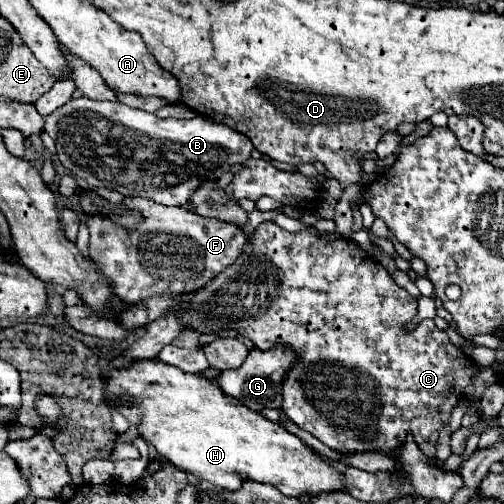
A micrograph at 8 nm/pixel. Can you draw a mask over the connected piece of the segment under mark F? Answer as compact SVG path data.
M125 198L125 206L139 210L145 216L145 222L133 232L113 224L111 220L87 220L91 232L89 256L97 264L99 274L111 284L115 296L123 302L133 304L153 296L197 292L233 264L247 244L245 232L235 224L201 218L189 210L169 208L145 198Z

